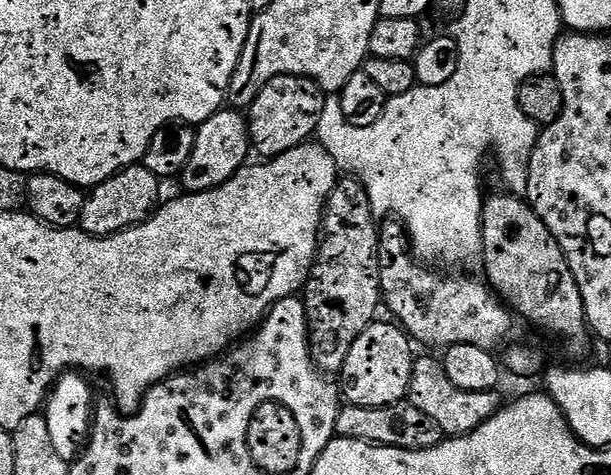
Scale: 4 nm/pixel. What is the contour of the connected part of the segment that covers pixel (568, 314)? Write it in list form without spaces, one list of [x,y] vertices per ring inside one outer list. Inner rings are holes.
[[[502,191],[496,197],[488,196],[483,205],[483,251],[481,254],[481,262],[483,261],[483,269],[485,280],[492,290],[497,294],[500,301],[511,310],[516,318],[528,321],[531,325],[540,325],[547,333],[552,333],[555,337],[567,341],[567,345],[571,349],[583,349],[587,345],[587,337],[589,338],[589,330],[587,327],[587,316],[585,315],[585,303],[581,299],[581,291],[577,287],[577,279],[573,279],[573,271],[569,267],[569,263],[565,259],[565,251],[561,247],[561,243],[557,243],[557,239],[553,235],[553,231],[549,231],[549,227],[545,227],[545,223],[541,223],[541,219],[537,215],[537,211],[533,211],[531,206],[527,204],[522,196],[512,195],[510,192]]]

